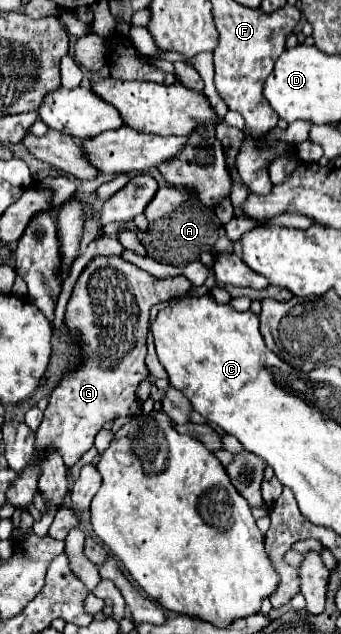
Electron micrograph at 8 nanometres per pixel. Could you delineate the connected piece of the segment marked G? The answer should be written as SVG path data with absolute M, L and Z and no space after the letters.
M95 256L85 266L65 310L67 344L79 346L81 362L51 392L43 422L35 432L39 454L55 446L65 466L71 468L93 446L93 438L105 422L127 418L141 410L137 388L149 376L145 366L149 310L157 302L171 296L177 298L189 288L191 282L185 276L159 280L121 256Z

